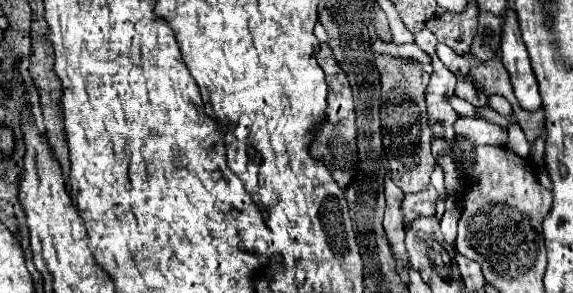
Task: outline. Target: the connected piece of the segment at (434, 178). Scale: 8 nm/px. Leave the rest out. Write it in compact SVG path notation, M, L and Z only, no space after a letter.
M437 166L435 170L433 170L433 174L431 174L431 184L435 186L435 190L439 192L439 196L445 200L449 194L447 194L447 188L445 188L445 184L443 184L443 170Z

